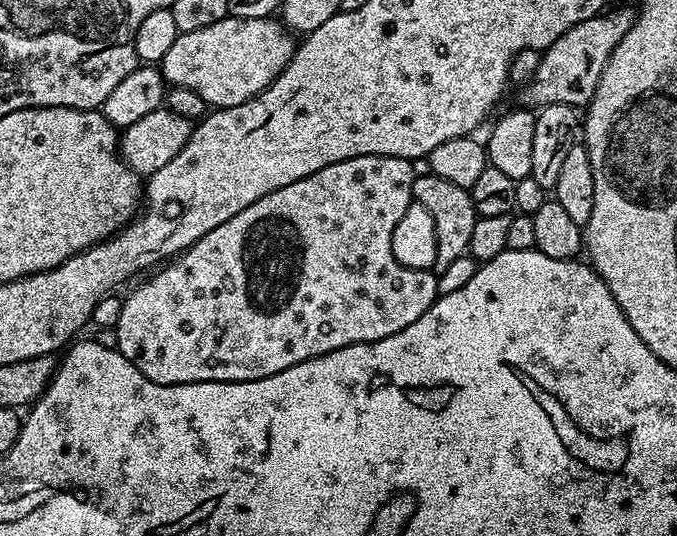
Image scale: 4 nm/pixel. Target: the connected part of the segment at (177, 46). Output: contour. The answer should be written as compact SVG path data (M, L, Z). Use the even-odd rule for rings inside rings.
M227 15L202 30L181 32L158 67L169 85L186 86L219 110L238 106L266 90L291 62L296 45L293 33L279 19Z

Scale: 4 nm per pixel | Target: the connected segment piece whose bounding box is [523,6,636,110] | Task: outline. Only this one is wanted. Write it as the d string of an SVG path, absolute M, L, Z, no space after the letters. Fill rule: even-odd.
M613 7L586 22L578 22L566 34L562 34L549 48L543 49L538 74L523 89L524 96L532 106L546 104L569 104L571 108L583 109L594 98L594 90L602 78L602 70L610 54L626 38L626 30L634 26L636 12L633 9Z

